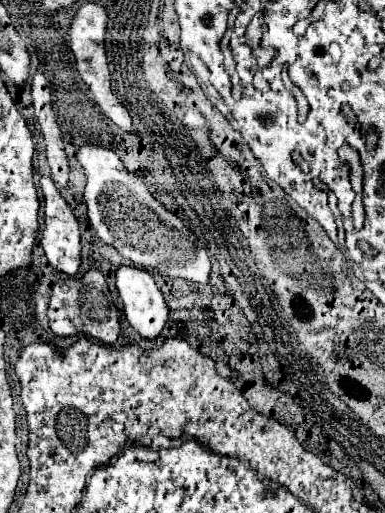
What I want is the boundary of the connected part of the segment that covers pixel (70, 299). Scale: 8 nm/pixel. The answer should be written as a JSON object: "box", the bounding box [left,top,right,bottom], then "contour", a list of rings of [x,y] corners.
{"box":[48,268,120,346],"contour":[[[90,268],[82,278],[68,278],[54,284],[48,308],[48,320],[52,332],[60,338],[84,334],[112,346],[120,336],[118,308],[114,306],[106,278],[96,268]]]}

